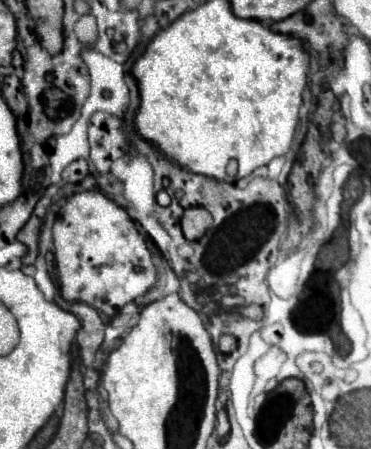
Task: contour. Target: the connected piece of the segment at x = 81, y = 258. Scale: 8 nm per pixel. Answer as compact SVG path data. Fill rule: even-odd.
M98 190L76 192L66 204L60 208L54 222L54 256L56 256L56 276L60 284L60 292L68 302L84 302L96 308L106 316L114 316L120 308L138 296L144 296L156 282L156 268L152 262L152 254L136 230L134 222L128 218L126 210L114 204Z

